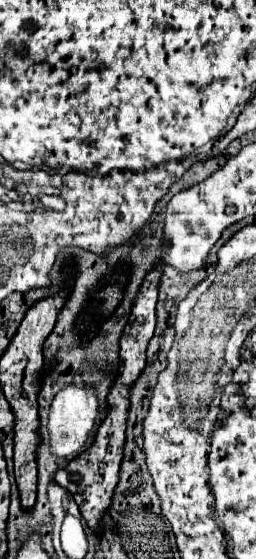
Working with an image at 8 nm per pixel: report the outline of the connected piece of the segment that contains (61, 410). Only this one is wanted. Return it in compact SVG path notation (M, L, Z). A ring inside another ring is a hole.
M73 383L67 385L65 389L61 389L53 403L51 403L51 413L49 413L49 437L51 437L51 453L55 453L55 457L65 457L65 455L73 455L77 453L83 443L87 441L93 425L95 425L95 417L99 411L99 403L97 403L97 395L93 387L83 387L83 383Z

